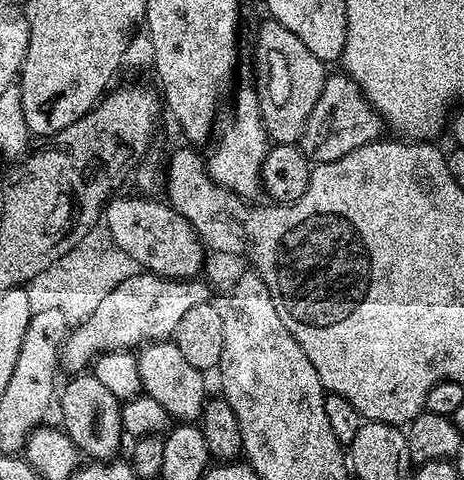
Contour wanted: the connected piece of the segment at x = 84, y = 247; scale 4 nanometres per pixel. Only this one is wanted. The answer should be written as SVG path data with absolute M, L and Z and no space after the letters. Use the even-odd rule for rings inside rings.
M99 223L78 241L74 249L63 254L49 269L36 274L24 288L32 315L54 306L73 327L84 323L116 285L141 274L141 271L138 261L134 261L125 250L118 249L109 235L108 227Z

